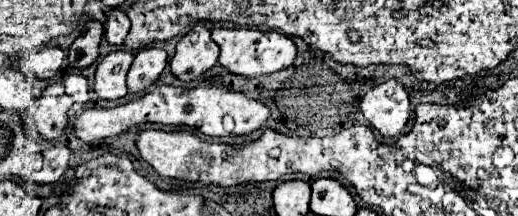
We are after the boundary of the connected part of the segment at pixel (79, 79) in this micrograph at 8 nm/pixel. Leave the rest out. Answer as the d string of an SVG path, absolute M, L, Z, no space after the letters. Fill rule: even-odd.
M67 74L63 78L65 84L65 92L73 98L73 108L69 110L69 116L75 116L77 112L81 112L87 104L89 104L89 84L87 78L81 74Z

